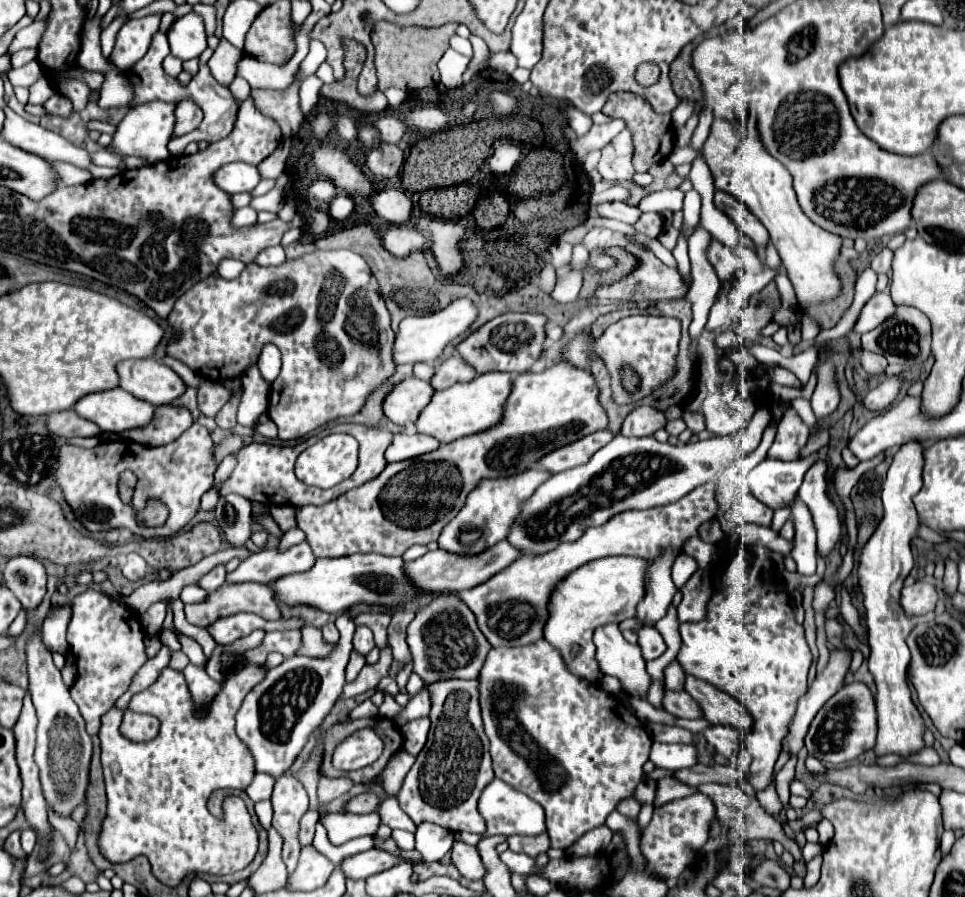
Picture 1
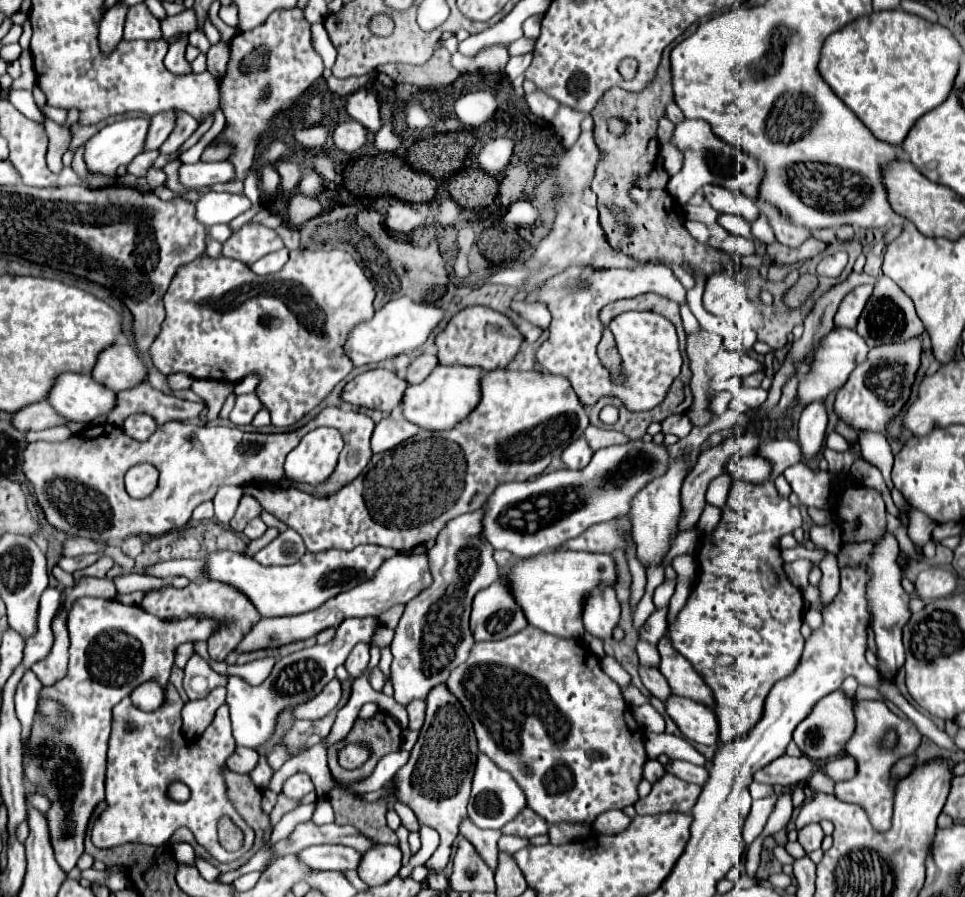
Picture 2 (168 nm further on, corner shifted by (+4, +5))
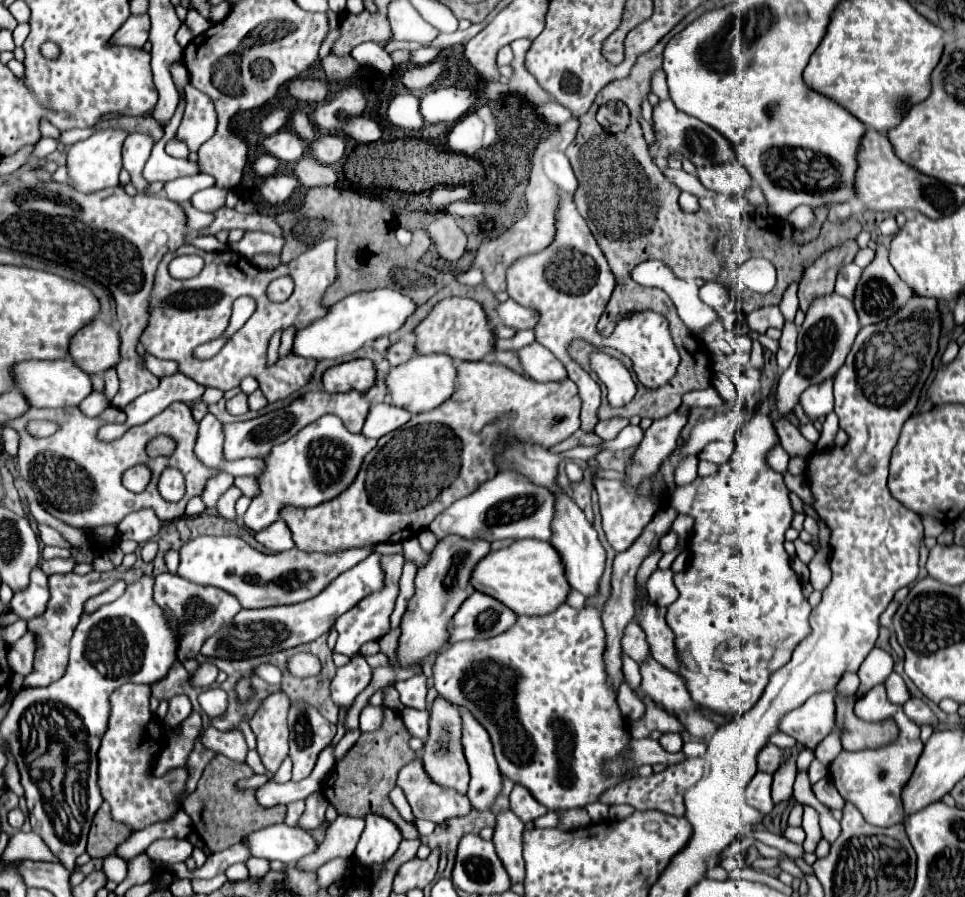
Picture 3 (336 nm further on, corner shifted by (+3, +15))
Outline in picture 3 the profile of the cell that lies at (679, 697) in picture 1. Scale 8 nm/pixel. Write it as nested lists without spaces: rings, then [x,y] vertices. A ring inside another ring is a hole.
[[[629,622],[623,630],[623,638],[621,638],[621,648],[623,652],[633,658],[635,662],[643,662],[649,656],[649,644],[645,640],[645,632],[641,630],[641,626],[637,622]]]

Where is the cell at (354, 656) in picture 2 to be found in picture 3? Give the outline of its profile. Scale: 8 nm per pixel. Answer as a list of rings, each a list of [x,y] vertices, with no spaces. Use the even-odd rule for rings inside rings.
[[[361,654],[351,656],[349,664],[337,668],[335,678],[329,684],[331,700],[339,710],[349,710],[355,698],[369,686],[373,676],[371,666],[363,660]]]

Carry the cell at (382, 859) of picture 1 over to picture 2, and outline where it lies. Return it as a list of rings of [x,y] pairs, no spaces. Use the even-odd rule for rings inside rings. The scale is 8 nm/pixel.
[[[310,846],[298,854],[314,870],[356,870],[362,852],[348,846]]]

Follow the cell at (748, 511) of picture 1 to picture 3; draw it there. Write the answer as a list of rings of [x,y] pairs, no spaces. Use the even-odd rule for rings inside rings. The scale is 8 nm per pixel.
[[[755,392],[751,398],[747,398],[747,400],[743,402],[743,408],[745,408],[747,412],[751,412],[751,420],[745,422],[745,424],[741,426],[741,430],[735,434],[737,450],[735,450],[735,454],[731,456],[731,460],[729,460],[725,466],[719,466],[719,470],[717,470],[715,474],[711,474],[711,476],[705,476],[705,478],[697,476],[691,484],[687,484],[687,486],[677,486],[677,488],[673,490],[673,496],[671,496],[671,506],[677,510],[677,514],[689,514],[689,516],[693,516],[693,520],[695,520],[695,524],[693,524],[693,536],[691,536],[691,540],[689,540],[689,552],[693,552],[693,554],[691,554],[691,562],[689,562],[689,566],[687,566],[683,572],[675,574],[675,586],[677,586],[677,590],[679,590],[679,596],[677,596],[677,600],[667,608],[667,614],[665,614],[667,626],[669,626],[669,628],[673,630],[673,634],[675,634],[675,650],[677,650],[677,660],[679,660],[679,670],[677,670],[677,674],[685,680],[687,692],[691,694],[691,698],[693,698],[699,706],[707,706],[707,708],[711,708],[713,712],[727,714],[727,716],[741,716],[741,714],[745,714],[747,710],[751,710],[751,708],[757,704],[757,700],[761,698],[761,694],[763,694],[763,690],[765,690],[765,686],[767,686],[767,682],[769,682],[771,672],[783,668],[783,666],[791,660],[791,654],[793,654],[795,646],[797,646],[803,638],[807,638],[809,632],[811,632],[809,622],[807,622],[809,612],[811,612],[811,606],[809,606],[809,602],[805,600],[805,596],[801,594],[801,580],[799,580],[799,576],[793,572],[793,568],[791,568],[791,558],[789,558],[789,554],[787,554],[785,548],[783,548],[783,542],[785,542],[785,536],[783,536],[783,534],[785,534],[785,530],[791,526],[791,518],[793,518],[793,508],[791,508],[791,502],[789,502],[789,490],[787,490],[787,486],[785,486],[785,482],[783,482],[783,476],[781,476],[779,472],[771,470],[771,468],[767,466],[767,460],[765,460],[767,452],[779,442],[779,436],[777,436],[777,432],[775,432],[775,428],[773,428],[773,424],[771,424],[771,420],[769,420],[769,416],[763,414],[763,412],[759,412],[759,404],[761,404],[761,394],[759,394],[759,392]]]

